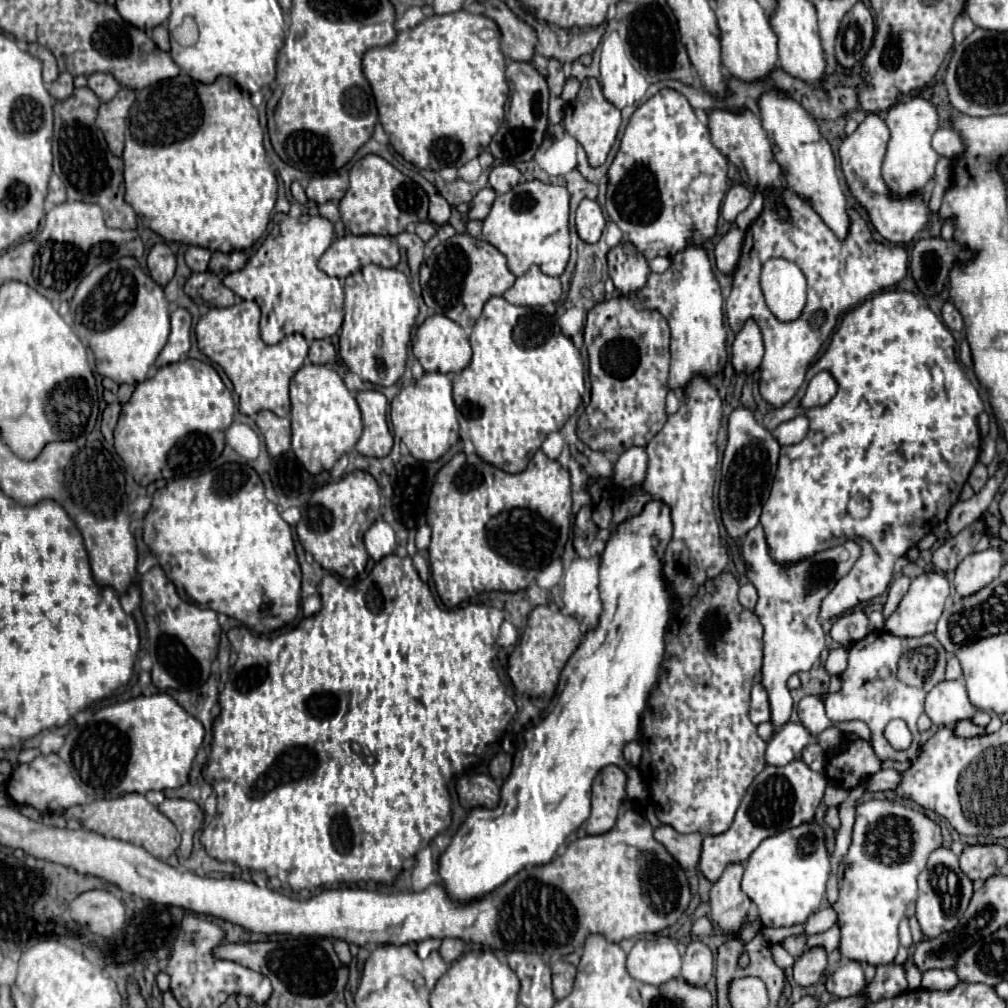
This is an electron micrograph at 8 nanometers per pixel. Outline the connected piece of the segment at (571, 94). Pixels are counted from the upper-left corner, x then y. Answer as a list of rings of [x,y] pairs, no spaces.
[[[569,78],[569,80],[565,82],[565,86],[563,86],[561,98],[563,98],[565,102],[571,102],[571,100],[577,96],[577,90],[579,90],[579,82],[577,82],[575,78]]]

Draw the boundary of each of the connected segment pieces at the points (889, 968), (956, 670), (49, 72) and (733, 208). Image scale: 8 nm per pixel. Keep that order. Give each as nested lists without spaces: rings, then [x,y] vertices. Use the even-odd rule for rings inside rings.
[[[883,964],[877,968],[875,978],[867,986],[867,996],[871,1002],[883,998],[895,998],[907,992],[907,978],[903,966],[897,964]]]
[[[949,656],[945,678],[947,678],[947,680],[957,680],[957,678],[961,678],[961,676],[963,676],[963,672],[961,672],[961,664],[959,664],[959,660],[957,660],[955,656]]]
[[[39,48],[39,50],[37,50],[37,58],[43,62],[43,80],[45,80],[45,84],[55,82],[57,76],[59,76],[55,56],[53,56],[47,48]]]
[[[735,184],[725,194],[725,200],[723,200],[723,206],[721,206],[721,214],[723,214],[723,218],[727,222],[735,222],[737,214],[743,212],[749,204],[751,204],[751,190],[745,184]]]

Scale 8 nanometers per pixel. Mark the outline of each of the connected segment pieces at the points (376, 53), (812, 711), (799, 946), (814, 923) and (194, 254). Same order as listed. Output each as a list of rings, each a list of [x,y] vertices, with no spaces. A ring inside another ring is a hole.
[[[465,10],[425,18],[415,28],[399,32],[393,44],[371,48],[363,58],[363,74],[373,88],[379,122],[383,124],[391,146],[407,162],[435,172],[445,166],[459,168],[471,158],[477,158],[497,132],[503,120],[505,102],[509,98],[505,56],[501,52],[501,32],[491,18]]]
[[[805,696],[801,698],[799,706],[797,706],[797,714],[801,724],[813,734],[819,736],[825,728],[831,726],[831,720],[825,714],[825,706],[817,696]]]
[[[801,934],[801,936],[789,936],[789,938],[783,940],[783,948],[785,948],[791,956],[799,958],[803,952],[807,952],[807,938],[805,938],[803,934]]]
[[[829,906],[825,910],[815,912],[807,922],[805,922],[805,934],[813,936],[813,934],[821,934],[827,932],[831,926],[835,926],[835,910]]]
[[[189,246],[185,252],[185,262],[193,272],[205,272],[209,258],[211,258],[211,252],[201,246]]]

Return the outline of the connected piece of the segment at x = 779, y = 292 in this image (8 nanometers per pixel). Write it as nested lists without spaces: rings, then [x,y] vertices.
[[[771,258],[761,270],[761,288],[765,302],[779,320],[795,320],[805,308],[807,300],[807,280],[797,264]]]

